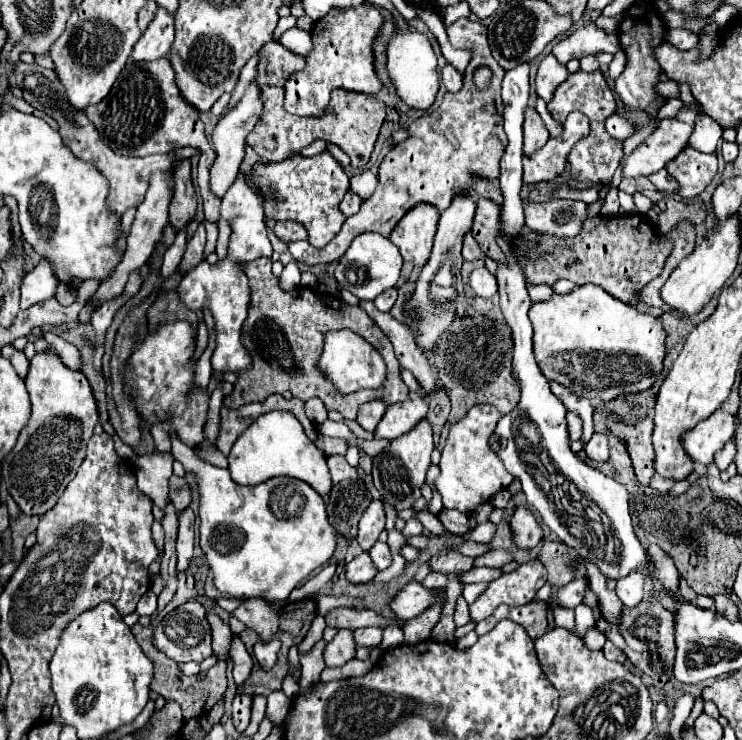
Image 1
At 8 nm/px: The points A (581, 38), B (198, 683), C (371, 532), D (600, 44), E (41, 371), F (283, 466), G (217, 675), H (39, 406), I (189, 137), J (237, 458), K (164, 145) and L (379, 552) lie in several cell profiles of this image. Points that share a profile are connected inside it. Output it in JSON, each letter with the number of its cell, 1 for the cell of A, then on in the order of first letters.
{"A":1,"B":2,"C":3,"D":1,"E":4,"F":5,"G":2,"H":4,"I":6,"J":5,"K":6,"L":7}

